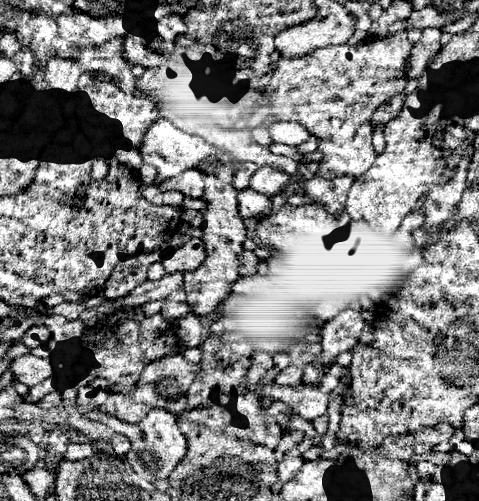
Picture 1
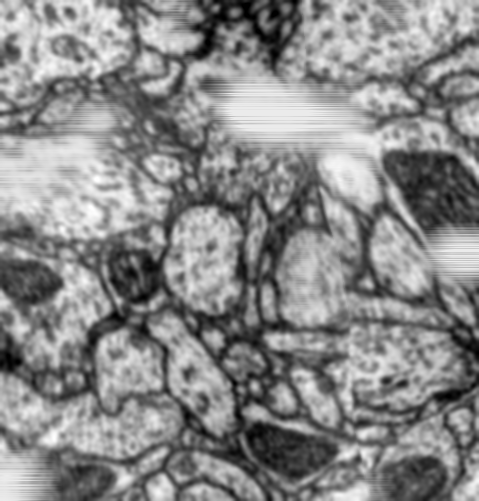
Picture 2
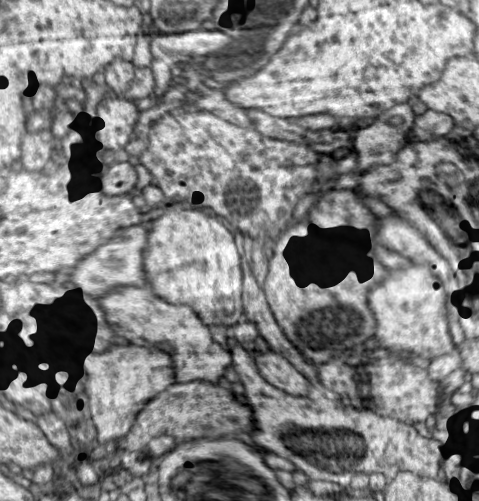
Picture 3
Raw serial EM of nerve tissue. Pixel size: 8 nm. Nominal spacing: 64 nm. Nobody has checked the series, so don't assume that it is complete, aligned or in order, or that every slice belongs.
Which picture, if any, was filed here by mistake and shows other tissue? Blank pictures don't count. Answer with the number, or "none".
1

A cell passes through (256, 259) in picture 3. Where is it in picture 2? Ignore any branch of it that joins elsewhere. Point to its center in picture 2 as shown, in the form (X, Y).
(268, 296)

